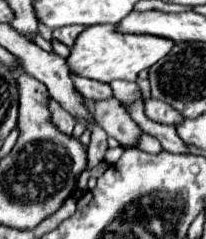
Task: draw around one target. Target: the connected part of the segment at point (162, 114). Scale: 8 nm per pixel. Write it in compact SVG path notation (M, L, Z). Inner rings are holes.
M144 98L144 112L148 118L152 118L154 122L160 122L160 124L176 126L182 120L182 116L172 106L166 106L166 102L162 102L158 98Z

